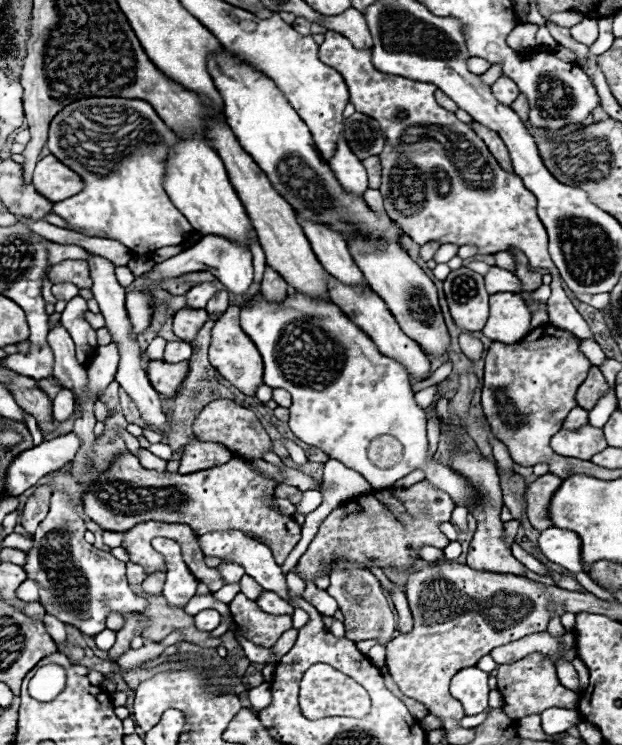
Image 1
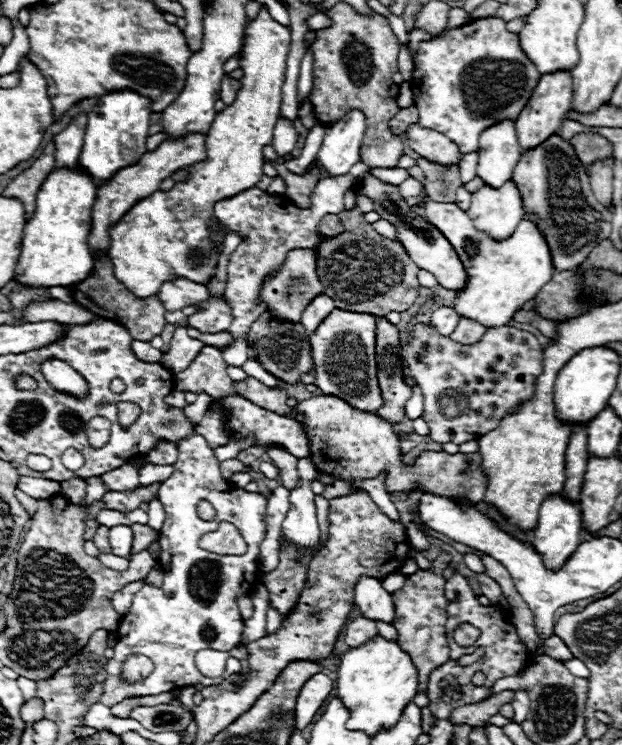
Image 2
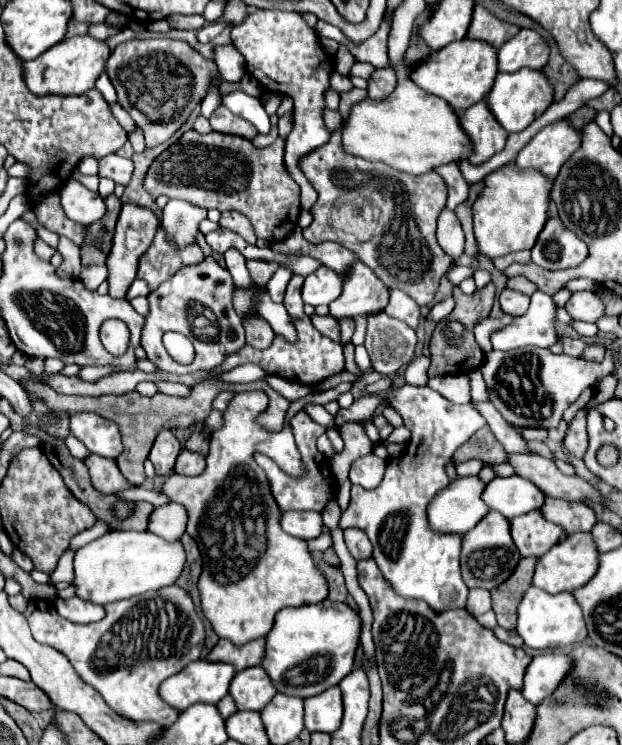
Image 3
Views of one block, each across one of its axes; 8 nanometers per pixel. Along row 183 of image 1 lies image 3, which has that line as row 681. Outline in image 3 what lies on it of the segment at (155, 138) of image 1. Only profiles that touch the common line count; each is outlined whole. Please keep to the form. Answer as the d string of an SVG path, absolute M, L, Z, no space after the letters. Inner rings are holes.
M172 584L130 600L106 604L104 608L106 616L100 622L84 626L60 618L50 600L30 600L24 616L32 636L40 644L60 650L78 676L88 686L96 688L116 714L136 722L156 722L164 728L170 726L180 712L158 696L158 686L186 664L198 660L204 642L204 624L194 612L192 598Z

